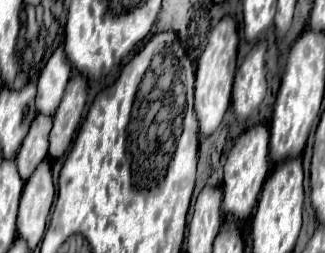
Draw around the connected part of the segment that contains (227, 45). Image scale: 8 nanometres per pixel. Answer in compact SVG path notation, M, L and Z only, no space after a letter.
M223 17L217 27L211 31L207 39L207 47L199 59L197 67L197 81L195 81L195 113L199 119L199 133L211 135L217 131L217 127L223 121L225 111L231 103L231 87L235 77L235 65L237 65L237 23L233 17Z

